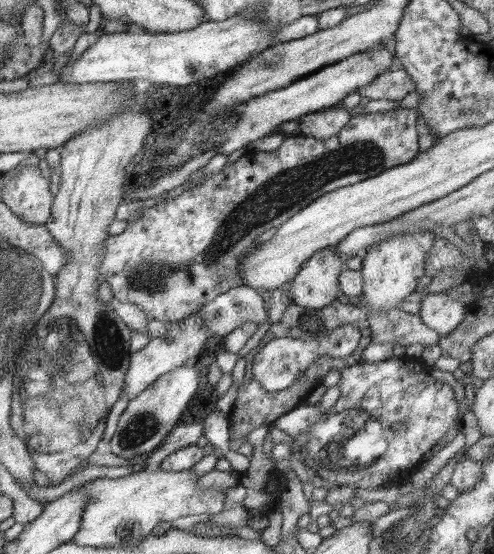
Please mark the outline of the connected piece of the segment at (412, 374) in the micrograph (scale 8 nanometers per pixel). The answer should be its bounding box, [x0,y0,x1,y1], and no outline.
[273,359,461,488]

